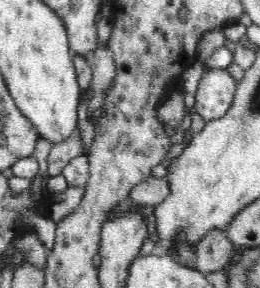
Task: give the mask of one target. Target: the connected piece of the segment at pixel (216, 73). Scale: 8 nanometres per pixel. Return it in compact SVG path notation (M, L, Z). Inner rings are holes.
M211 69L203 74L195 95L194 110L207 122L225 116L231 108L238 85L229 70Z

